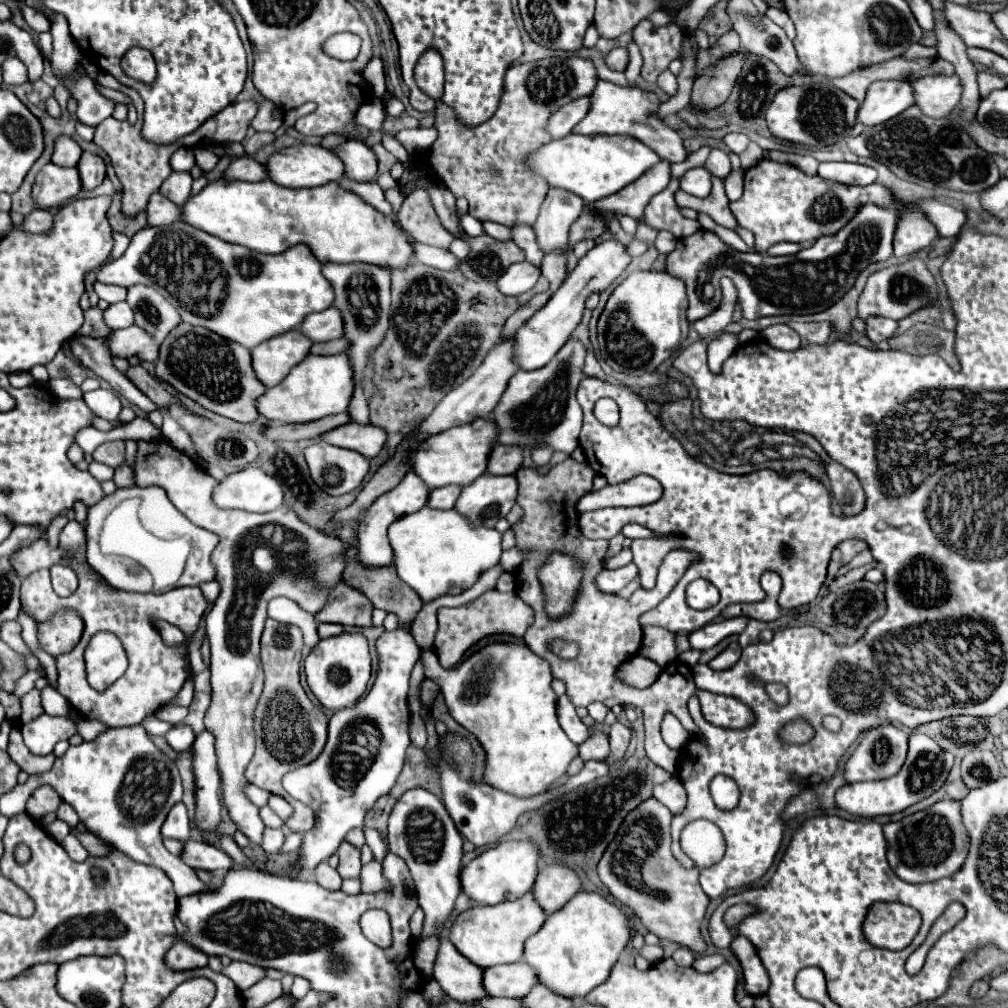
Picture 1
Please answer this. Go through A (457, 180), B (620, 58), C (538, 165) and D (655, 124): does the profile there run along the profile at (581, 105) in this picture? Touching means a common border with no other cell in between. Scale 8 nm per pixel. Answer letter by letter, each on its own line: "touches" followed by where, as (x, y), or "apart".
A: touches (557, 110)
B: apart
C: touches (562, 137)
D: touches (585, 114)

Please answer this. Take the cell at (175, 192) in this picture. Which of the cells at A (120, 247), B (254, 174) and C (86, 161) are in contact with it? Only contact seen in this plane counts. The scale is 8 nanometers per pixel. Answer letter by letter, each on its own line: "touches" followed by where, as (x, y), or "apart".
A: apart
B: apart
C: apart

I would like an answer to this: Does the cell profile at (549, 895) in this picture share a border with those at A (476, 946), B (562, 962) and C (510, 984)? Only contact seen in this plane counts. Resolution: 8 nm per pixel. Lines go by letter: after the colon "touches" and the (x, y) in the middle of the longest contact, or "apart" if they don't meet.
A: touches (538, 903)
B: touches (566, 903)
C: apart

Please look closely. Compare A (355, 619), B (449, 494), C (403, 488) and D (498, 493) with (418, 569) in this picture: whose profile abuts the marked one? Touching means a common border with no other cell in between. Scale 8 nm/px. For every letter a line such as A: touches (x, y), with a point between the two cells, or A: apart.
A: apart
B: touches (439, 508)
C: touches (392, 523)
D: touches (472, 521)

